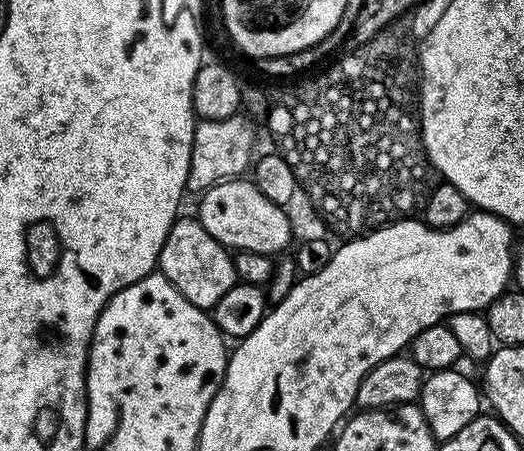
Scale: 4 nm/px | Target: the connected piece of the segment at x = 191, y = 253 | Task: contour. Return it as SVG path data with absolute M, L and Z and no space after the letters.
M180 216L171 225L169 236L165 236L165 244L159 253L157 270L167 277L169 284L173 284L177 292L181 292L181 296L185 296L185 300L189 300L189 304L208 312L237 283L232 251L213 236L209 236L209 232L205 232L195 216Z

